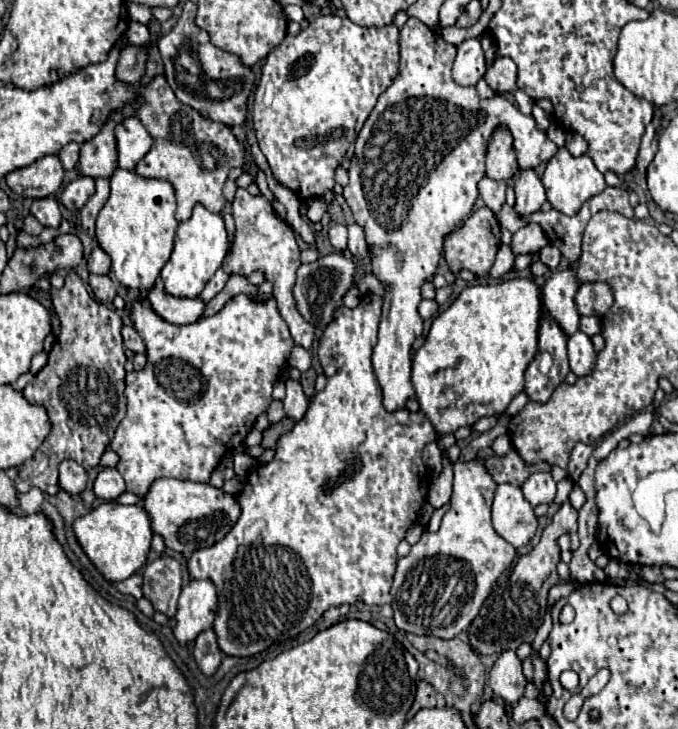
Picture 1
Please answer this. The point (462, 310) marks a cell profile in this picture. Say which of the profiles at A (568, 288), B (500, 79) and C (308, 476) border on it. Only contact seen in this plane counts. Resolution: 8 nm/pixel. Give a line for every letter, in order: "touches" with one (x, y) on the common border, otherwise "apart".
A: touches (542, 299)
B: apart
C: touches (429, 420)

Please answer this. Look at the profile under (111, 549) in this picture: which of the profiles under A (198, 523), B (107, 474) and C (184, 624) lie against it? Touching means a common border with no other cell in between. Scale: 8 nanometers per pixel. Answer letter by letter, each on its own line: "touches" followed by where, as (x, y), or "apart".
A: touches (148, 517)
B: touches (108, 500)
C: apart

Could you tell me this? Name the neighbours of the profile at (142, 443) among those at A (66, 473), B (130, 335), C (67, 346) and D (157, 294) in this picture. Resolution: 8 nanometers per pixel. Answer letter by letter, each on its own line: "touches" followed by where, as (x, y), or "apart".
A: apart
B: touches (141, 338)
C: touches (125, 410)
D: touches (166, 319)

